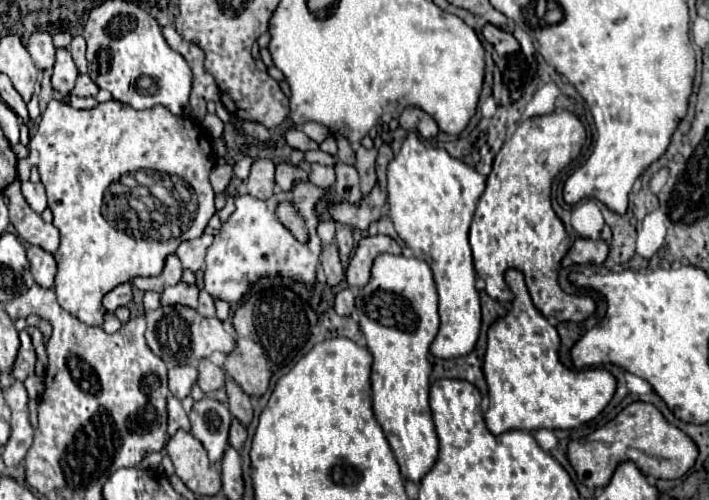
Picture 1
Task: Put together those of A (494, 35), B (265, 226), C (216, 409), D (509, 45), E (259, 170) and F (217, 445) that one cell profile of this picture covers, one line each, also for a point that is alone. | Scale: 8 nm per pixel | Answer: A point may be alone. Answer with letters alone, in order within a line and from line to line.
A D
B
C F
E

